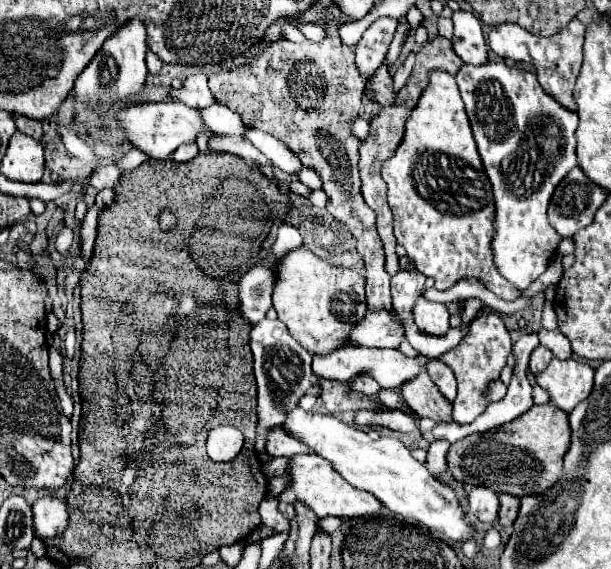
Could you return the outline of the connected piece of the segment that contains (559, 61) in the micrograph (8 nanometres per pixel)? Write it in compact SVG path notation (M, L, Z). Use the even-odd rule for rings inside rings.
M573 18L565 28L561 28L557 34L547 38L539 34L531 34L517 24L501 24L489 32L487 42L489 42L489 48L501 58L511 58L515 62L531 62L535 66L535 74L543 90L567 110L577 112L577 106L573 102L573 86L583 60L583 54L581 54L583 34L585 34L585 26L577 18Z

